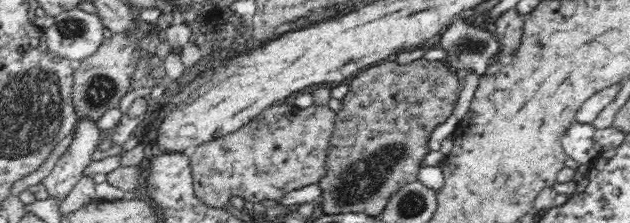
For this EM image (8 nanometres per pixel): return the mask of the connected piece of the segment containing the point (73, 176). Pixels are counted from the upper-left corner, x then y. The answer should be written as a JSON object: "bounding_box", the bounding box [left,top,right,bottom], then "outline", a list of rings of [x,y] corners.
{"bounding_box":[43,118,102,202],"outline":[[[77,118],[76,134],[64,154],[58,159],[51,173],[43,179],[49,196],[61,202],[84,175],[82,171],[92,160],[91,154],[99,144],[102,132],[89,118]]]}

